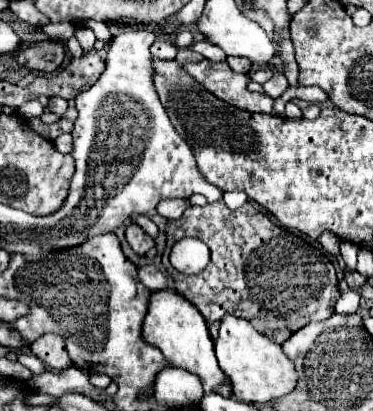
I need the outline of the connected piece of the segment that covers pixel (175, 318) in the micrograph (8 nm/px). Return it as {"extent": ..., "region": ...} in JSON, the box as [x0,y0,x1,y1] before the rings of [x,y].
{"extent":[142,287,226,395],"region":[[[172,287],[150,293],[148,313],[146,313],[144,327],[142,327],[142,339],[158,347],[164,353],[164,357],[172,361],[172,365],[196,373],[202,379],[206,395],[212,393],[212,389],[218,387],[226,379],[226,375],[218,367],[218,361],[214,355],[214,343],[210,339],[204,317],[190,301],[186,301],[186,297],[176,293]]]}

